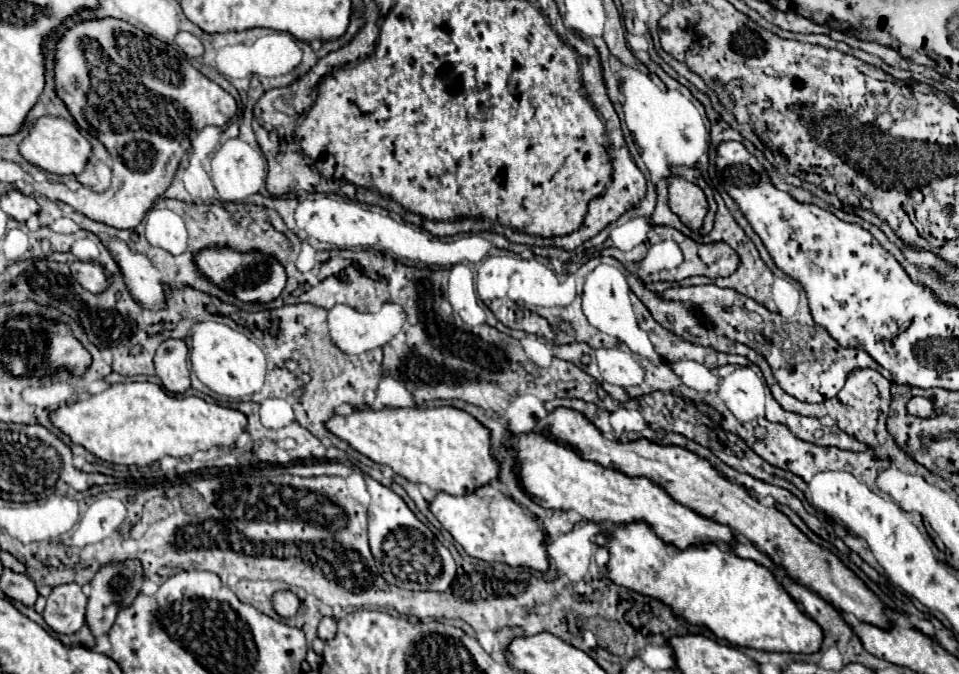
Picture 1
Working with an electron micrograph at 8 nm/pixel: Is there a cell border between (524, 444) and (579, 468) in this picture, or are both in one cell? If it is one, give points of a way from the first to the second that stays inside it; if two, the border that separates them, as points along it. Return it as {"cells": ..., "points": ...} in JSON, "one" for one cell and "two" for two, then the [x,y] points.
{"cells":"one","points":[[552,451]]}

